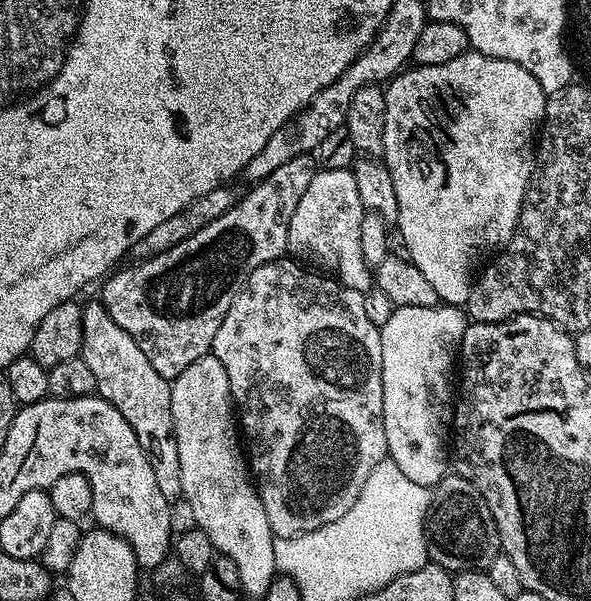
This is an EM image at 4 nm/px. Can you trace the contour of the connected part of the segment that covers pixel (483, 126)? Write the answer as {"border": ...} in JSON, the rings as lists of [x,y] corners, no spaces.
{"border":[[[467,50],[461,56],[449,60],[446,63],[446,72],[440,74],[446,76],[446,88],[438,88],[438,92],[430,92],[430,96],[438,96],[438,168],[430,168],[430,176],[424,175],[420,170],[414,170],[414,189],[406,190],[406,224],[430,224],[430,228],[408,228],[396,232],[400,240],[406,243],[405,255],[420,270],[420,274],[428,278],[428,283],[432,285],[432,290],[436,290],[439,301],[446,306],[464,306],[468,302],[470,288],[476,279],[476,269],[487,258],[493,257],[495,253],[506,247],[518,225],[524,194],[528,190],[531,178],[534,177],[536,133],[539,131],[542,117],[546,114],[548,93],[540,87],[534,76],[528,74],[528,70],[524,70],[516,62],[492,60],[489,56],[473,50]]]}

